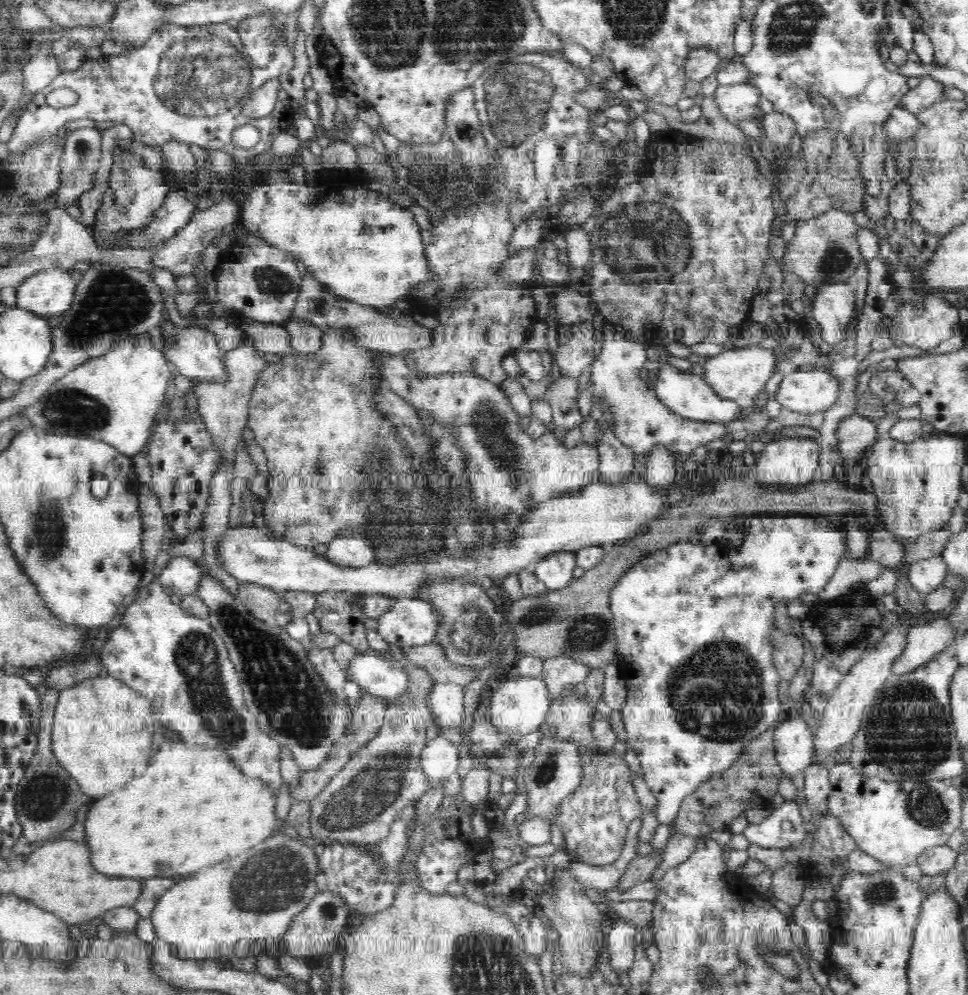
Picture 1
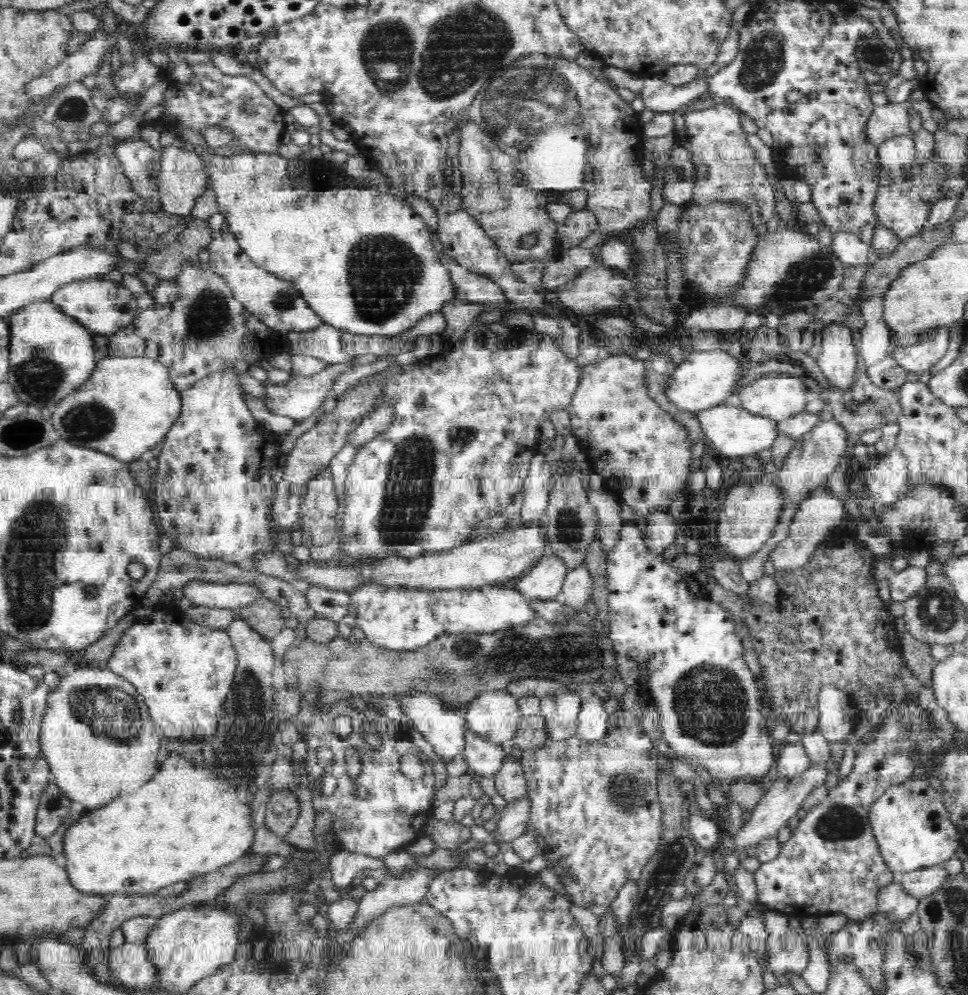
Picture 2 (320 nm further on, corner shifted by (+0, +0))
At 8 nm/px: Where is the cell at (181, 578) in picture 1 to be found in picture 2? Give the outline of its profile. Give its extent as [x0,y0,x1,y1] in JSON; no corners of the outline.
[181,580,260,608]

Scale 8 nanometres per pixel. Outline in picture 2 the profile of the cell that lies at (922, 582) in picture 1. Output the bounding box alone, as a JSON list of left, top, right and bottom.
[890,565,928,602]

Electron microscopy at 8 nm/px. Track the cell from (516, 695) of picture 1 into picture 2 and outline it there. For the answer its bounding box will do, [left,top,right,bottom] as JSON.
[465,689,525,744]

